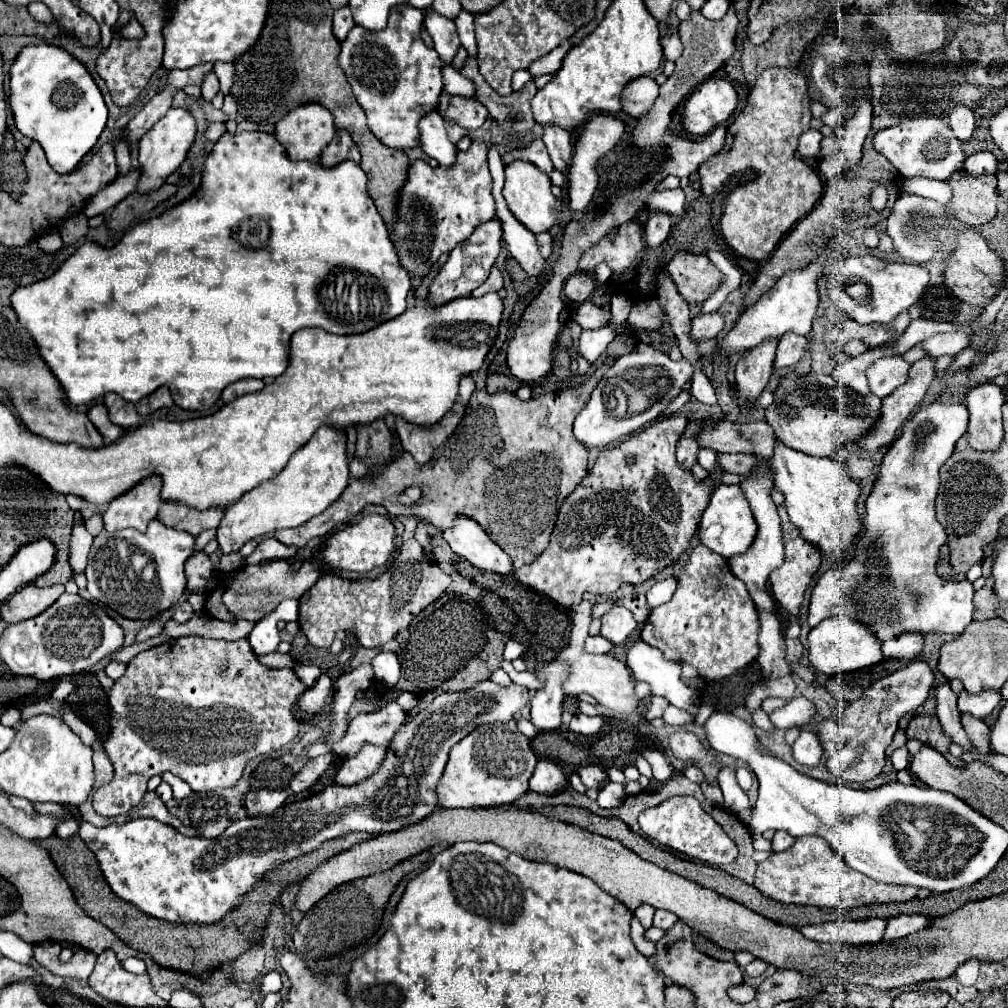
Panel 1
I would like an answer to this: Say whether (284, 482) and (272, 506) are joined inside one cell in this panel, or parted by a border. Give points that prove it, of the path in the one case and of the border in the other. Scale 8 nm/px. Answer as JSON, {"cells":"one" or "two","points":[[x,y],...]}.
{"cells":"one","points":[[282,494]]}

